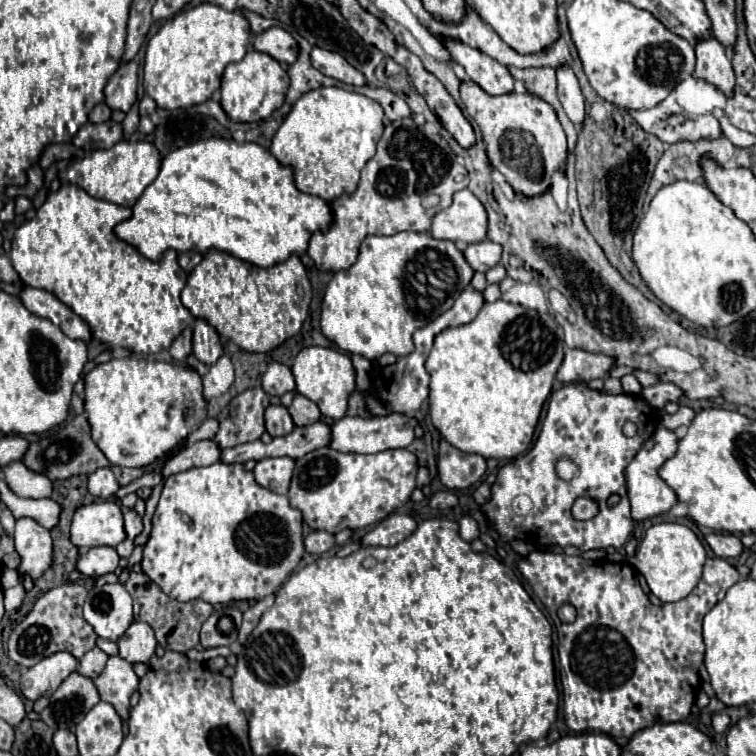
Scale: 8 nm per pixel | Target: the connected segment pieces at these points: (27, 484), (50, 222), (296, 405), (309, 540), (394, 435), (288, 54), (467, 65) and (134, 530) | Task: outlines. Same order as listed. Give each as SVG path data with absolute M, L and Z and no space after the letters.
M22 461L8 463L2 467L4 481L12 493L26 499L44 499L52 495L52 481L46 475L30 471Z
M64 183L58 191L48 195L46 203L36 211L34 219L16 229L10 261L28 287L52 291L90 325L92 341L88 349L104 351L122 347L140 357L148 357L168 349L170 343L194 321L194 317L180 301L180 291L186 285L188 273L178 265L178 253L168 249L160 261L150 261L136 247L116 237L114 227L131 215L130 208L94 199L78 185Z
M296 393L296 397L294 397L292 405L288 407L288 411L290 411L292 419L294 419L294 425L312 425L322 417L318 405L314 401L306 399L300 393Z
M314 531L304 539L304 545L306 545L308 553L322 555L322 553L330 551L336 545L336 541L334 541L334 535L328 531Z
M388 413L384 417L344 417L332 425L332 449L346 453L380 453L386 449L402 449L414 441L416 417L402 413Z
M270 27L268 31L260 33L254 39L254 49L274 57L276 61L280 61L284 65L294 63L294 59L298 57L298 43L296 43L296 39L288 31L280 29L280 27Z
M438 35L438 39L446 47L446 51L450 51L450 57L454 59L454 63L464 67L466 75L474 83L478 83L486 93L504 95L504 93L514 91L512 75L508 73L506 65L498 63L496 59L488 57L486 53L482 53L466 43L458 43L458 39L442 37L442 35Z
M134 509L124 511L124 529L128 539L136 539L142 533L142 517Z

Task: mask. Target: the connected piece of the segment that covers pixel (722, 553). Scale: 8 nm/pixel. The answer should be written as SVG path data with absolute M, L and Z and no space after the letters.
M710 533L710 535L706 535L706 541L708 541L710 549L722 559L740 557L744 551L740 537L730 535L730 533Z

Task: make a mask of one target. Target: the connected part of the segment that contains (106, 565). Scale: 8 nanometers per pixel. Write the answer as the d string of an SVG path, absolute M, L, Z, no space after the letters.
M92 547L86 555L82 555L78 559L78 571L82 571L84 575L88 577L100 577L100 575L106 575L106 573L114 573L114 569L118 567L118 553L114 547Z

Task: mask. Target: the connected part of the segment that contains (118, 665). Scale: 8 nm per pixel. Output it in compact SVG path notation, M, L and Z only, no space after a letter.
M110 657L106 669L94 679L100 699L110 703L122 721L128 721L130 695L138 689L138 677L128 661L122 657Z

